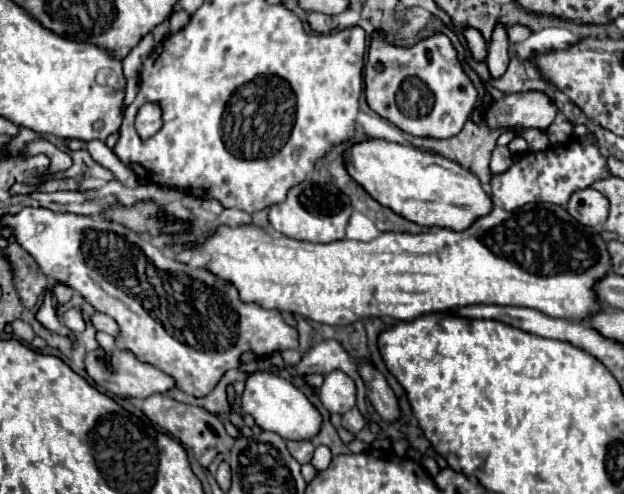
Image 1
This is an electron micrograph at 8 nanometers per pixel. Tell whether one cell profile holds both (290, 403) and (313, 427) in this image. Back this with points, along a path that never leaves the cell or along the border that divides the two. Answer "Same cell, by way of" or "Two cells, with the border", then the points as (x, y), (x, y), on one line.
Same cell, by way of (304, 414)

